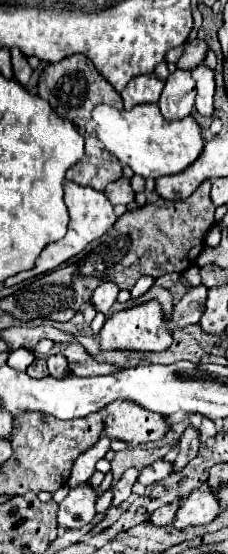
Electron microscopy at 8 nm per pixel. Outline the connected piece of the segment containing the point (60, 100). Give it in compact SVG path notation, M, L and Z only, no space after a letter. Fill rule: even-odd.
M74 54L74 56L64 58L62 62L50 64L40 76L38 96L44 98L62 120L70 120L72 124L76 124L84 138L92 134L90 114L98 104L110 104L110 106L122 108L120 94L112 90L112 86L98 74L98 70L92 66L92 62L84 54Z

